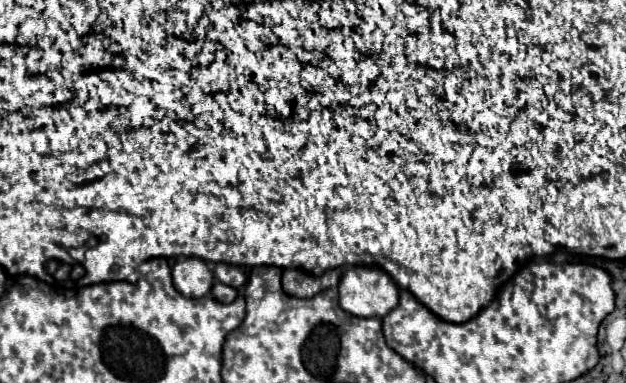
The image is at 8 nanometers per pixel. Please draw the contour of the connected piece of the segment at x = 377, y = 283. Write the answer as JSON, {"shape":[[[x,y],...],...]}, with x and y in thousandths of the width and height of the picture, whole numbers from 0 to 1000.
{"shape":[[[559,697],[540,760],[543,802],[569,828],[613,828],[636,796],[633,739],[604,697]]]}

